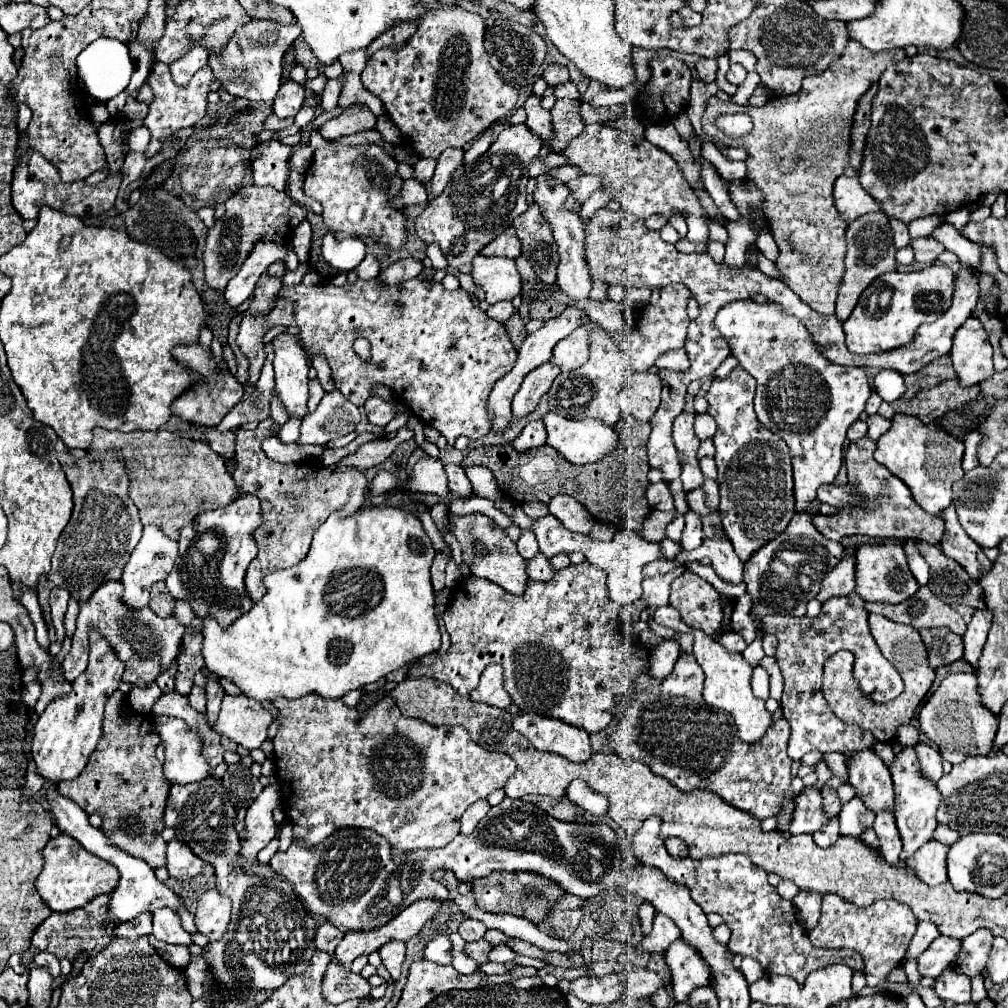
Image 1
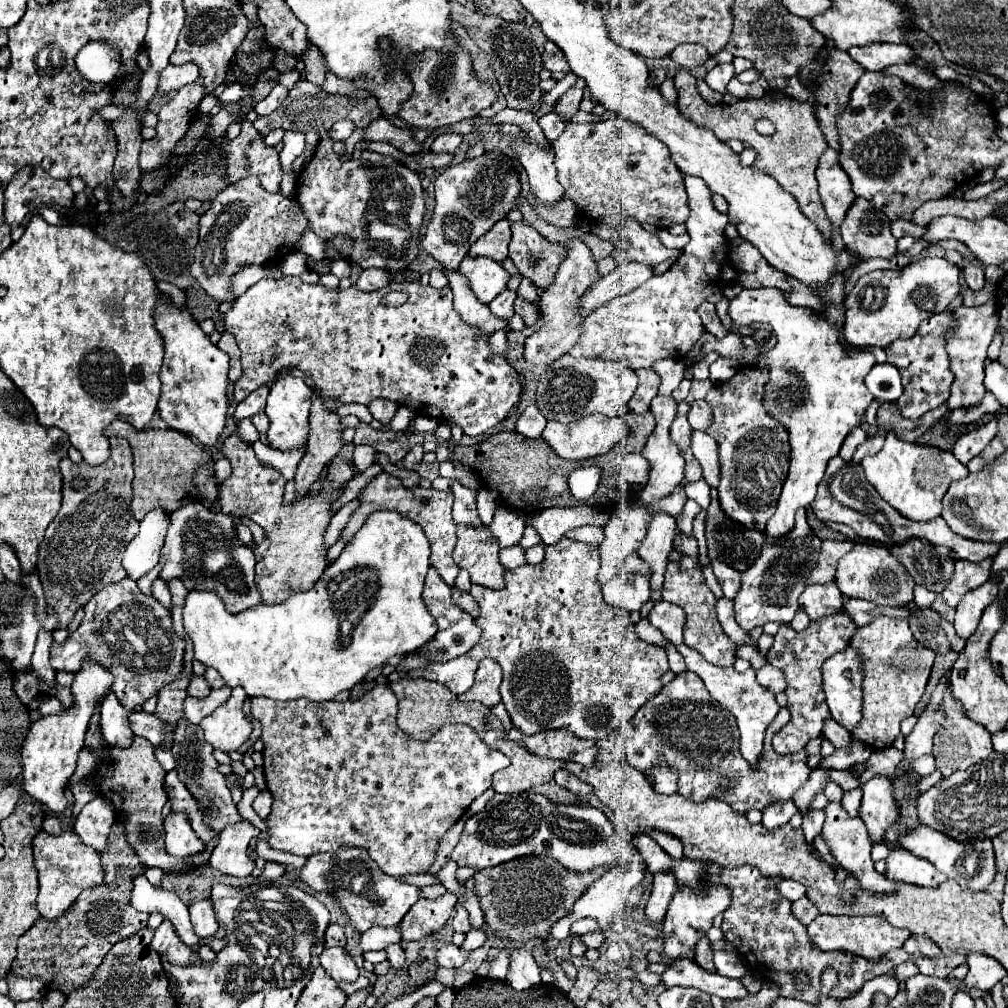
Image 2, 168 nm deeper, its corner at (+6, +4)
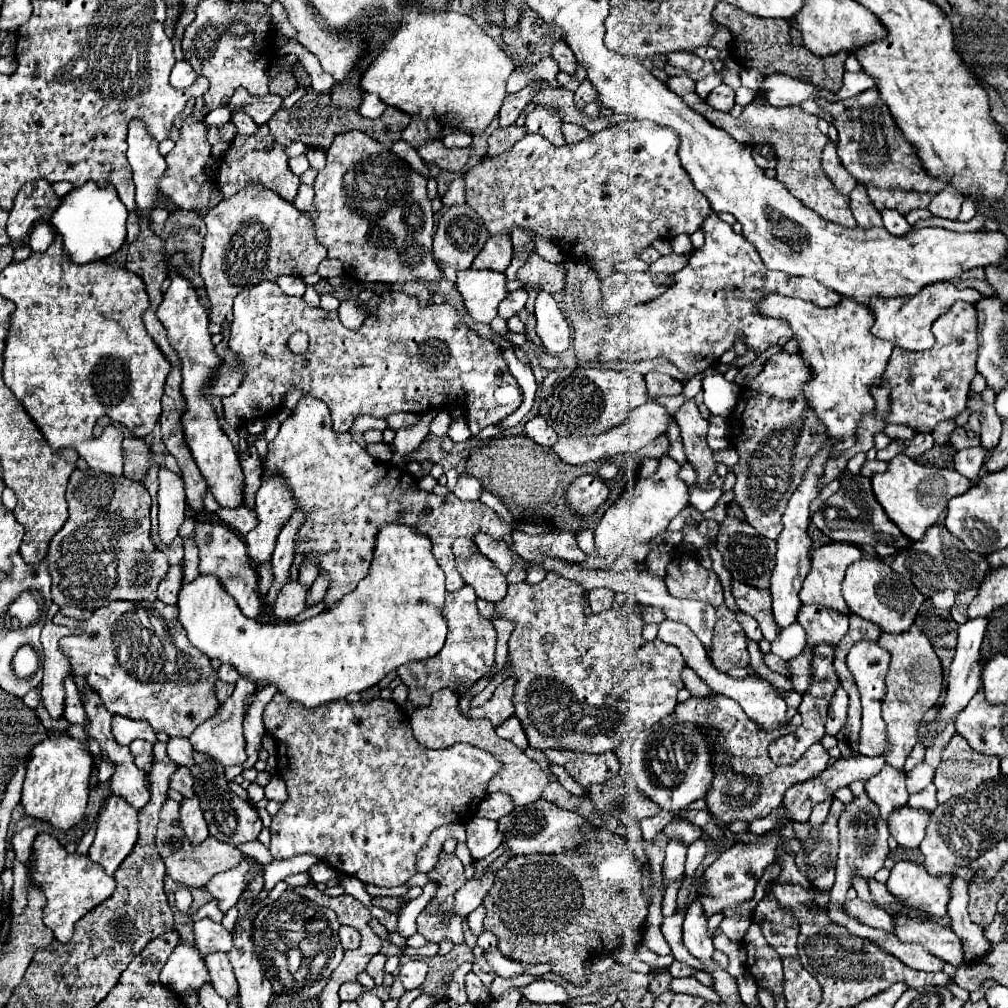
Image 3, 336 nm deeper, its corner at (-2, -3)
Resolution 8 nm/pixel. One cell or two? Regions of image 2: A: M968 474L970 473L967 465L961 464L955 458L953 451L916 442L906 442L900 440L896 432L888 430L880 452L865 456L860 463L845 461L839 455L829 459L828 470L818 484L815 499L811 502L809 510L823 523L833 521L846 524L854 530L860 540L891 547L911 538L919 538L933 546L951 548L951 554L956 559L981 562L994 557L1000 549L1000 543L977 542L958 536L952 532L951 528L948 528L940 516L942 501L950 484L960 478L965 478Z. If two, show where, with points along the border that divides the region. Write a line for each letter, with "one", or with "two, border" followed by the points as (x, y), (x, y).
A: two, border (860, 462), (866, 479), (901, 514), (917, 521), (925, 521), (937, 515), (939, 516)

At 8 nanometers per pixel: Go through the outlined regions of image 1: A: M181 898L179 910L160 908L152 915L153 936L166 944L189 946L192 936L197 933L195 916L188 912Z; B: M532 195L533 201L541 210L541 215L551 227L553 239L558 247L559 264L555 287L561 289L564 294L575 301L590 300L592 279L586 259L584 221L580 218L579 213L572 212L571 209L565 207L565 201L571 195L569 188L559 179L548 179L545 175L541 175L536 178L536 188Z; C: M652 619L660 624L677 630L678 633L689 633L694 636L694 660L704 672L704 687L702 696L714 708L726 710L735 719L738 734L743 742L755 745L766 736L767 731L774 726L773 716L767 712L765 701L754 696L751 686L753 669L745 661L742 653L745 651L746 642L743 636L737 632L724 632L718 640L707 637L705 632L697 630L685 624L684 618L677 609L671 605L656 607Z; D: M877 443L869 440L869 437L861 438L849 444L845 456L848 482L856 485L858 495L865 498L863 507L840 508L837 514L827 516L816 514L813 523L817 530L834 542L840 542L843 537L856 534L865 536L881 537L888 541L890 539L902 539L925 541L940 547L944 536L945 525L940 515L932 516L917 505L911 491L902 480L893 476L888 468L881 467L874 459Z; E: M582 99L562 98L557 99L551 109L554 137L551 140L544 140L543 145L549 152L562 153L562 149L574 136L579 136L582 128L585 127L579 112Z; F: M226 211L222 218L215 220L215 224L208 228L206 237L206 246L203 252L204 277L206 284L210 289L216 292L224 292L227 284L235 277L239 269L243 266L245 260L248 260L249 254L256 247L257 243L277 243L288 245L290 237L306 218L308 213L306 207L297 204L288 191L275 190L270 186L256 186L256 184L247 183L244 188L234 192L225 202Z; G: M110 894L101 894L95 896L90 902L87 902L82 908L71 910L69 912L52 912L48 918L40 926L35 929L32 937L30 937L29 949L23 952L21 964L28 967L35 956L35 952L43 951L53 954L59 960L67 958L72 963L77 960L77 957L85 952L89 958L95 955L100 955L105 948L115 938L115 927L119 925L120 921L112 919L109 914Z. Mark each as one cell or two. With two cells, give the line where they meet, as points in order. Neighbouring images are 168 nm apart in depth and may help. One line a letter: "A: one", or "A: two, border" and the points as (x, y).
A: two, border (177, 912), (182, 927), (192, 935)
B: one
C: two, border (718, 643), (730, 651), (741, 653)
D: one
E: one
F: one
G: one

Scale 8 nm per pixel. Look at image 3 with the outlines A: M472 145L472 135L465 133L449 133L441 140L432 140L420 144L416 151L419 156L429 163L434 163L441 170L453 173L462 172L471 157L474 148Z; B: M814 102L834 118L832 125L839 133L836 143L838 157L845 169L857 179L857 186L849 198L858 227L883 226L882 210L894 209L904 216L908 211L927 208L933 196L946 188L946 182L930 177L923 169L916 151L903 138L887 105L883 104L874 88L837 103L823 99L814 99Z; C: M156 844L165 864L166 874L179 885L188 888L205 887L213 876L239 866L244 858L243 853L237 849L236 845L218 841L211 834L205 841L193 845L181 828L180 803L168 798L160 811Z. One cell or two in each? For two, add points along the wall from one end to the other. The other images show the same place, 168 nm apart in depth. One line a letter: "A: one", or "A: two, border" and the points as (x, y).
A: two, border (441, 139), (447, 147), (470, 146)
B: two, border (857, 182), (859, 181), (862, 184), (872, 205), (879, 212)
C: one

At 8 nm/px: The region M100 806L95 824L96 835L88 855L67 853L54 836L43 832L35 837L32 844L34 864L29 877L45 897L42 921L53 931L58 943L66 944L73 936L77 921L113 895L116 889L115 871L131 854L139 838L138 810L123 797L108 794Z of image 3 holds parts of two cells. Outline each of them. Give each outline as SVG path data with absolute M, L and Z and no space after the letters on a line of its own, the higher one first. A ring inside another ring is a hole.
M108 794L100 805L98 820L96 820L96 835L89 849L89 859L98 863L107 875L114 876L120 863L133 851L139 838L138 810L125 801L120 795Z
M39 833L35 837L32 846L32 859L34 864L32 864L32 870L29 873L29 877L35 882L36 886L45 897L45 906L43 907L43 917L42 921L46 927L49 927L54 933L55 940L58 943L66 944L74 933L75 924L81 919L88 911L106 901L116 889L116 882L114 876L107 875L106 871L89 859L88 855L79 855L79 853L67 853L66 849L60 845L59 841L48 833Z

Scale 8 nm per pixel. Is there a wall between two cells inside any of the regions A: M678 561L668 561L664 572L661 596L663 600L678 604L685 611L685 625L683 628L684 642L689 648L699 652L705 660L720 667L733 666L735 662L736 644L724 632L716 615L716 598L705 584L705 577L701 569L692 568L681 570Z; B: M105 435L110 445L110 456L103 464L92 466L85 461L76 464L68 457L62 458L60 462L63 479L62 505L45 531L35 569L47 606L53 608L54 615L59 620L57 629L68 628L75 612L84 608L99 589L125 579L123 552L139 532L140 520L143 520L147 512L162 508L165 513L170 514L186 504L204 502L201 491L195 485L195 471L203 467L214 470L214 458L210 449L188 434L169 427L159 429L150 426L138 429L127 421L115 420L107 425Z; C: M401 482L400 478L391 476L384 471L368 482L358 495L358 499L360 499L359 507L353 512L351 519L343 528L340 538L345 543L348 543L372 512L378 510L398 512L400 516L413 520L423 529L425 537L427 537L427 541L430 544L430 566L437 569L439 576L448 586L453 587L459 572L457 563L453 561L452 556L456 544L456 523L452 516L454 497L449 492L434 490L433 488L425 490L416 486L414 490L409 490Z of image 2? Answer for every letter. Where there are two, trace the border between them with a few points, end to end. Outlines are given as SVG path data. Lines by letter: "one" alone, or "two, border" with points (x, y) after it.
A: one
B: two, border (108, 437), (119, 435), (130, 448), (133, 468), (130, 507), (132, 515), (139, 521)
C: one

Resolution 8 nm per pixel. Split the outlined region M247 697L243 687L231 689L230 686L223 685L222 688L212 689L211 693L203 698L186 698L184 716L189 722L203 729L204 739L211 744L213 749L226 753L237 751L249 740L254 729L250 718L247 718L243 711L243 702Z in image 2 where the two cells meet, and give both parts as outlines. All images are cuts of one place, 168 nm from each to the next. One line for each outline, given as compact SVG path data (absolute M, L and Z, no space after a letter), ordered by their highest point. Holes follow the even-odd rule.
M223 685L222 688L212 689L211 693L203 698L186 698L184 702L185 718L189 722L199 725L205 716L211 714L220 704L224 704L231 693L230 686Z
M236 687L224 704L201 720L198 726L203 729L204 739L213 749L229 753L237 751L249 740L254 727L243 711L247 697L243 687Z

